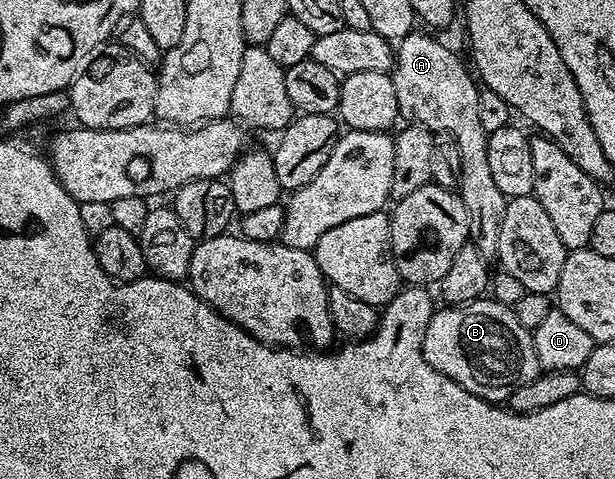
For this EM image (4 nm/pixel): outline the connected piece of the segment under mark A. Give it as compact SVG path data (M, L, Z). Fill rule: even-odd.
M414 31L396 46L395 64L391 70L391 76L395 83L395 99L402 118L413 123L420 123L427 129L433 130L434 134L449 133L459 143L459 155L461 156L461 178L457 189L463 199L463 207L467 207L467 219L469 220L469 241L481 252L486 259L496 258L499 247L499 227L503 223L503 211L505 210L506 198L499 187L495 187L495 179L491 176L491 166L487 160L487 143L489 133L481 122L481 93L474 74L465 70L465 65L444 45L436 41L428 32Z

